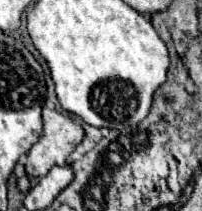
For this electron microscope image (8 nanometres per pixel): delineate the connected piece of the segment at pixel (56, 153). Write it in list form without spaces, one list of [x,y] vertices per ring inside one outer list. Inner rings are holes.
[[[43,108],[43,136],[29,150],[25,170],[33,178],[45,176],[53,166],[65,166],[69,154],[83,140],[85,132],[71,116]]]

